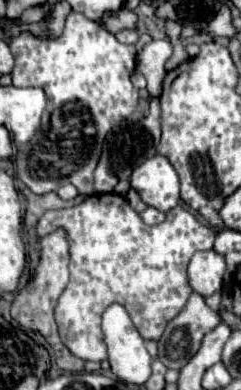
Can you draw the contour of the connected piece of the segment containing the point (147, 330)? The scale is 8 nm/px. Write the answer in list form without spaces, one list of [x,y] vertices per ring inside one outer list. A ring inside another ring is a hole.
[[[94,194],[88,196],[82,204],[48,210],[36,226],[38,238],[44,238],[58,228],[66,230],[68,246],[70,246],[70,282],[62,292],[56,306],[56,324],[60,330],[62,344],[82,360],[102,362],[106,360],[106,344],[100,328],[102,314],[110,304],[122,304],[132,308],[132,321],[144,340],[158,340],[166,328],[166,324],[186,306],[192,290],[186,280],[186,266],[194,252],[210,250],[216,234],[200,224],[186,208],[176,206],[166,214],[166,220],[156,226],[148,226],[142,222],[140,214],[128,204],[128,200],[120,194]]]

